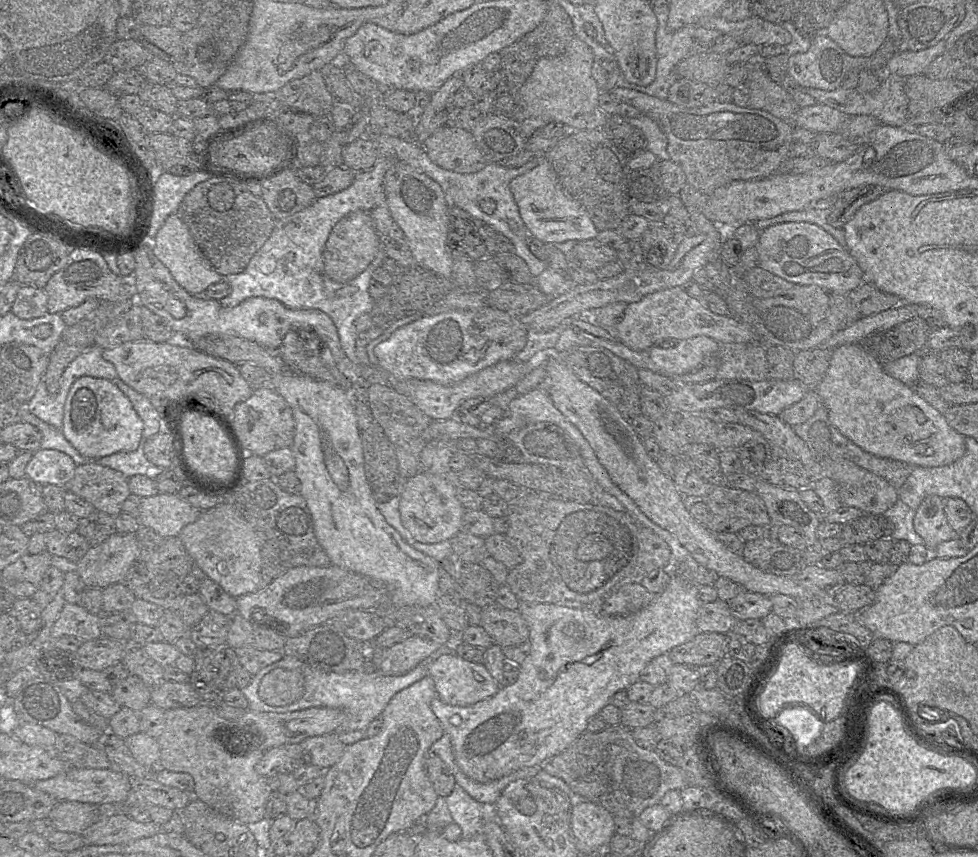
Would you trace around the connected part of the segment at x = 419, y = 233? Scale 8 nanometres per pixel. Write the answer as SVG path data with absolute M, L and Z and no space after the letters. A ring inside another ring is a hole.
M398 161L385 173L384 191L392 219L405 233L416 264L450 279L455 259L447 244L448 199L441 185L404 161Z

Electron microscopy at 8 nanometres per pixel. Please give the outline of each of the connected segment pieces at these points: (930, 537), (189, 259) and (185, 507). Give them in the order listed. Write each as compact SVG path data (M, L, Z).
M929 495L915 510L914 529L930 550L944 541L958 537L947 521L944 507L945 499L937 495Z
M176 213L165 219L150 240L150 245L154 255L167 267L176 282L193 296L202 296L210 285L223 280L194 241L187 225Z
M161 492L141 497L137 511L141 526L151 528L163 538L179 537L181 531L199 515L200 511L179 494Z

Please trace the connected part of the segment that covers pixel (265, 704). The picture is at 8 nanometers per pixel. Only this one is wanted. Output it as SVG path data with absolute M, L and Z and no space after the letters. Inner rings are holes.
M452 632L444 645L441 645L410 672L391 677L375 672L376 670L323 672L293 656L284 655L279 661L260 669L242 692L248 700L249 709L254 712L289 713L312 707L342 710L345 713L345 720L335 733L347 746L367 738L365 733L367 727L374 719L381 716L390 700L400 691L427 676L430 665L437 658L454 653L462 643L464 643L462 632Z

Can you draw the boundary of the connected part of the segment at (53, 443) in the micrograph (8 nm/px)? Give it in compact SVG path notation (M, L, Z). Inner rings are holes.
M19 405L19 415L20 420L26 423L29 423L35 426L41 433L41 449L52 449L61 451L67 455L69 455L76 465L85 464L90 461L96 461L100 463L100 459L98 460L90 460L77 451L73 445L65 438L61 429L55 428L32 413L30 413L25 405Z

